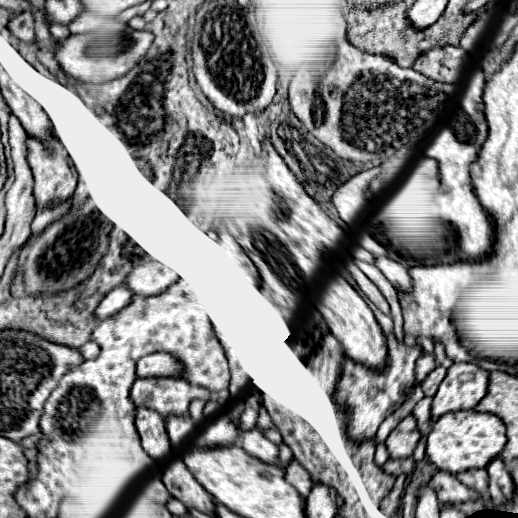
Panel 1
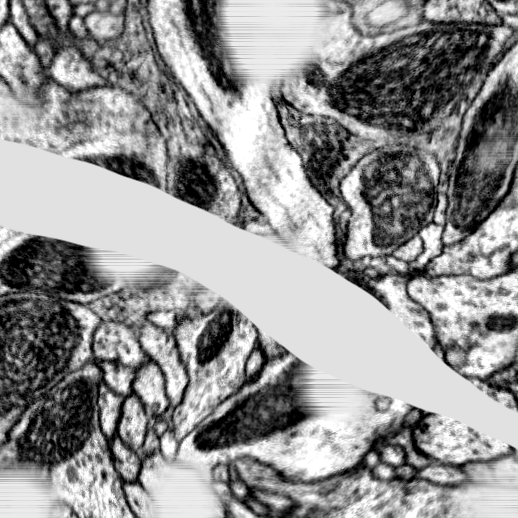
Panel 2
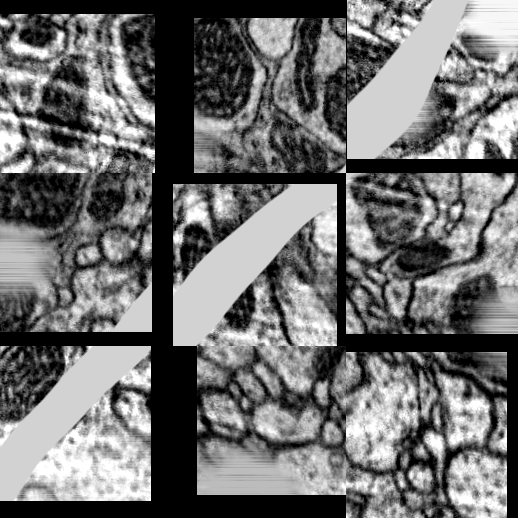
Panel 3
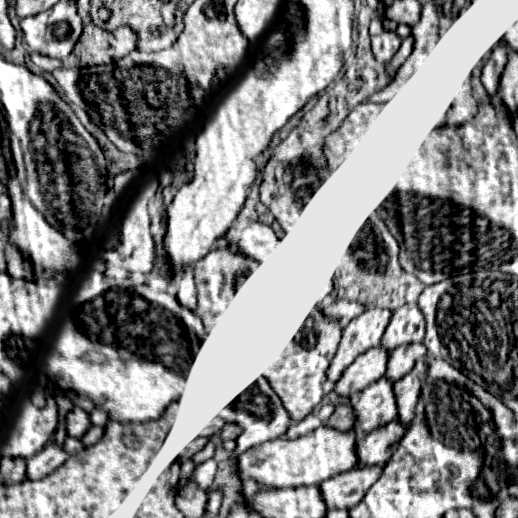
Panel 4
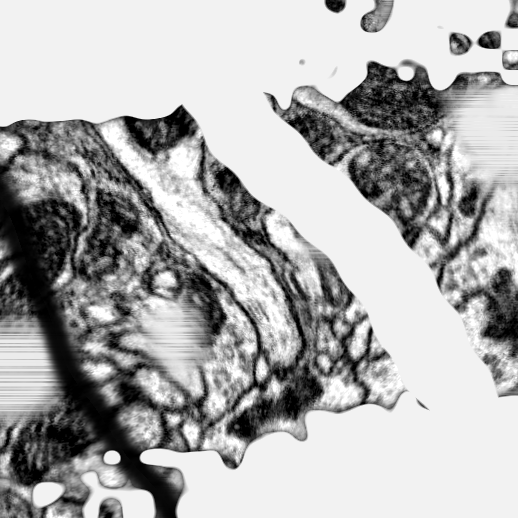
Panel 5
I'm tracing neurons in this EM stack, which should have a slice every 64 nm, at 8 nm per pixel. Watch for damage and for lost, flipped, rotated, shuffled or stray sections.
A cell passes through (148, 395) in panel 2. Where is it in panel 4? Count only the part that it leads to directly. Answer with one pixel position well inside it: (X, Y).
(372, 365)

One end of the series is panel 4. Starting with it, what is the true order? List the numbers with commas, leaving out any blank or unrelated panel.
4, 2, 5, 3, 1

